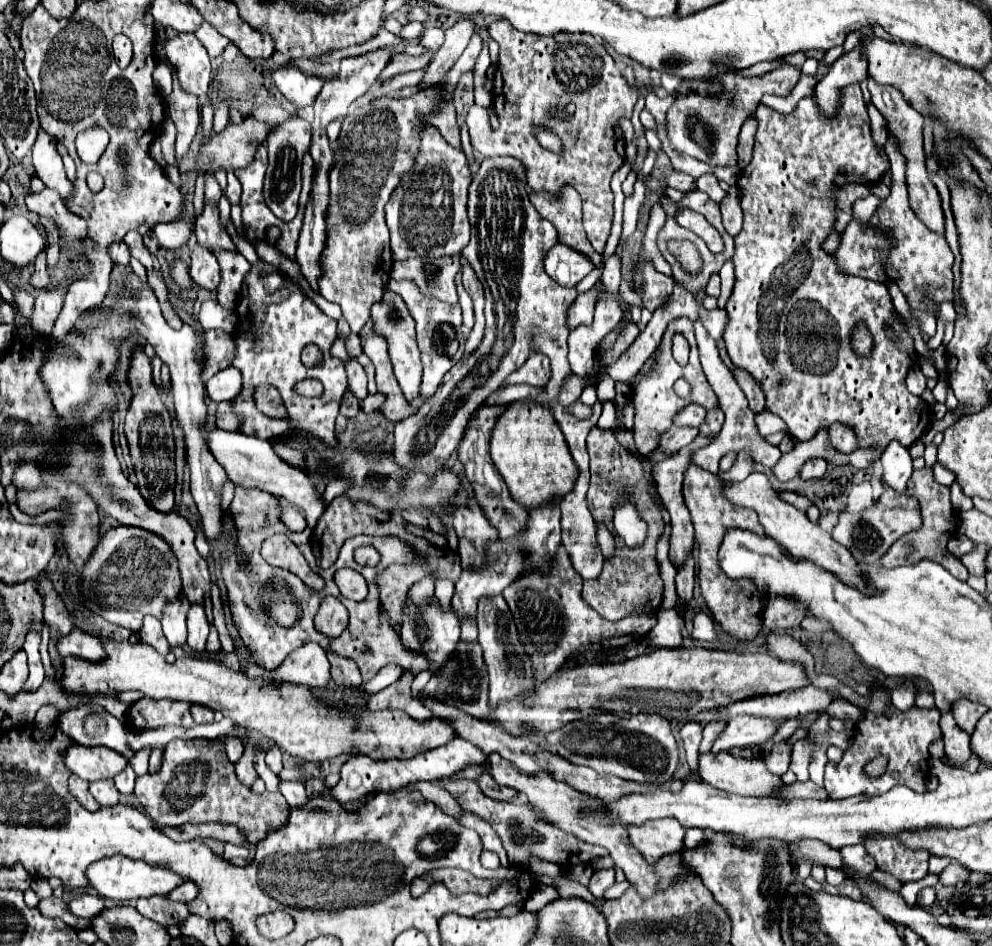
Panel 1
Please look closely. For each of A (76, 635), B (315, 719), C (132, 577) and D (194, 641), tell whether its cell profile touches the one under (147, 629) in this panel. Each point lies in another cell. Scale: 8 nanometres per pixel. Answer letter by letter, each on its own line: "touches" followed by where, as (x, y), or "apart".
A: apart
B: touches (152, 647)
C: touches (143, 619)
D: apart

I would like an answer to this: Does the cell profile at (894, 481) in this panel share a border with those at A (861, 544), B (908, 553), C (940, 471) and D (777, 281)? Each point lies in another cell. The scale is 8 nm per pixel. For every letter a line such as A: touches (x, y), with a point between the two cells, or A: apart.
A: touches (895, 489)
B: touches (909, 479)
C: apart
D: touches (899, 442)

